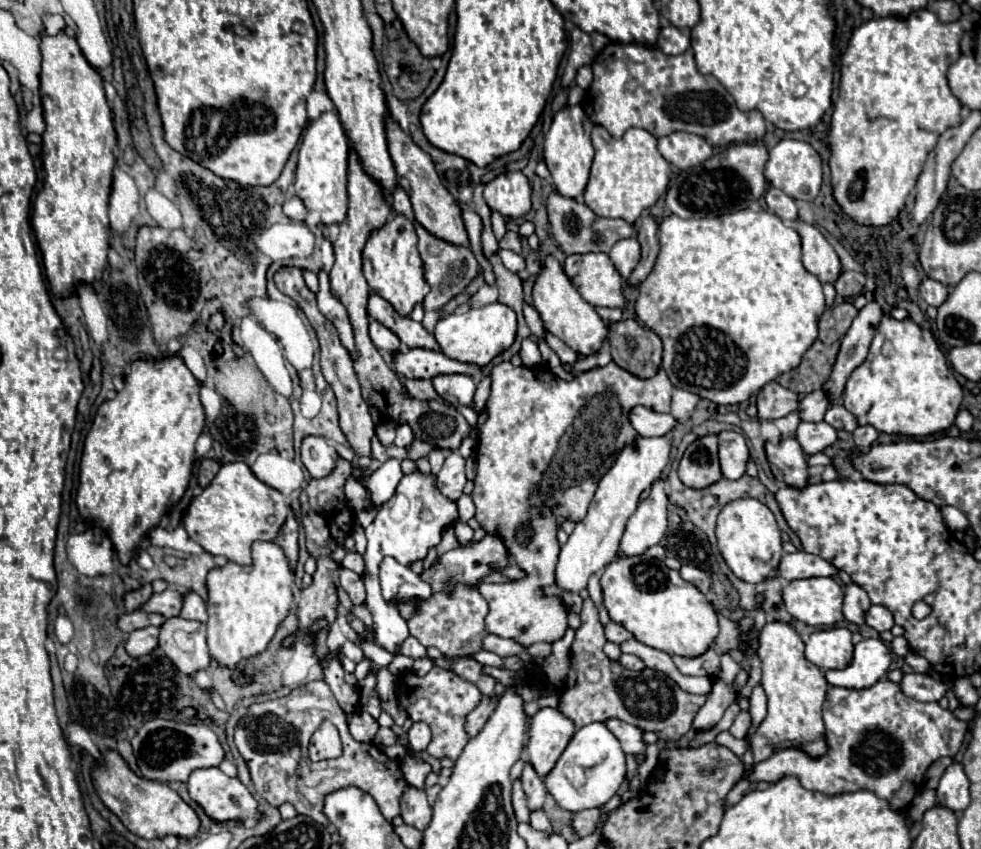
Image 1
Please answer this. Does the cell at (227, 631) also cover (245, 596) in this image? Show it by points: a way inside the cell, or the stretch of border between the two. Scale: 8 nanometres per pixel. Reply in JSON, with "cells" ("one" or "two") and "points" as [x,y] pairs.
{"cells":"one","points":[[225,629],[237,615]]}

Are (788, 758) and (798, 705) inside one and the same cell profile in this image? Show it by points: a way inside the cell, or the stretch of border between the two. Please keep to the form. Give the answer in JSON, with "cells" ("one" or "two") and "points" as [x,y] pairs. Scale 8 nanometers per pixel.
{"cells":"two","points":[[754,763],[765,761],[772,756],[772,753],[788,747],[800,748],[811,757],[822,757],[828,751],[822,709],[829,686]]}

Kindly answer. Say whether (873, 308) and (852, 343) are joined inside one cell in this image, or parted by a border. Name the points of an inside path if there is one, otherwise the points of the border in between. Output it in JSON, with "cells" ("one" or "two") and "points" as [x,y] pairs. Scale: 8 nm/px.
{"cells":"one","points":[[860,326]]}

